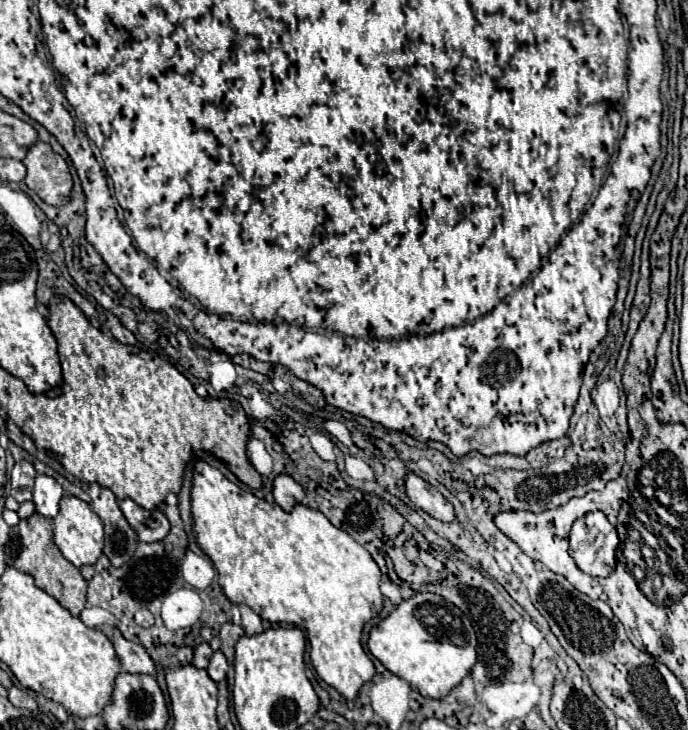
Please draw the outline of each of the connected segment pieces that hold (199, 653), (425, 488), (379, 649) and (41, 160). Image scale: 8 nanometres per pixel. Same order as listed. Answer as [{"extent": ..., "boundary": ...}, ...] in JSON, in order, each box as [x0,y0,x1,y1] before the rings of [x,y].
[{"extent":[192,642,212,668],"boundary":[[[202,642],[202,644],[198,644],[198,646],[194,648],[194,662],[192,662],[192,664],[194,664],[196,668],[208,668],[210,658],[212,658],[212,648],[210,648],[208,642]]]},{"extent":[406,474,454,522],"boundary":[[[408,474],[406,478],[406,494],[412,500],[414,506],[422,508],[430,516],[434,516],[440,522],[452,522],[454,520],[454,508],[452,504],[426,480],[422,480],[416,474]]]},{"extent":[368,592,476,698],"boundary":[[[416,592],[412,598],[402,600],[368,636],[368,650],[378,658],[394,676],[404,678],[424,698],[444,698],[460,680],[470,672],[476,662],[476,634],[470,620],[458,606],[432,592]]]},{"extent":[22,142,72,206],"boundary":[[[36,142],[22,164],[26,166],[24,184],[34,190],[46,204],[62,206],[70,198],[72,176],[66,160],[46,142]]]}]

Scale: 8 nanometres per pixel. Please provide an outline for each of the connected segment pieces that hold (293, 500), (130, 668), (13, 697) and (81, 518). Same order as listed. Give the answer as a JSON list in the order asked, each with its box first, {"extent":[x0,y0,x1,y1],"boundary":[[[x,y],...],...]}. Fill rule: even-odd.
[{"extent":[272,474,304,510],"boundary":[[[280,474],[274,478],[274,488],[272,488],[274,500],[282,510],[292,510],[294,504],[304,502],[304,488],[294,482],[290,476]]]},{"extent":[112,636,156,676],"boundary":[[[116,636],[112,640],[112,644],[114,644],[116,658],[120,662],[122,672],[130,672],[130,674],[150,674],[150,676],[156,674],[154,662],[150,660],[148,652],[140,644],[134,644],[134,642],[126,640],[124,636]]]},{"extent":[10,686,36,710],"boundary":[[[12,686],[12,688],[10,688],[10,702],[12,702],[16,708],[36,710],[36,700],[34,700],[30,694],[26,694],[24,690],[16,688],[16,686]]]},{"extent":[52,496,104,568],"boundary":[[[64,496],[60,500],[60,512],[52,520],[52,524],[54,524],[54,542],[68,562],[72,562],[76,568],[84,564],[96,564],[104,548],[104,524],[86,502],[82,502],[76,496]]]}]

